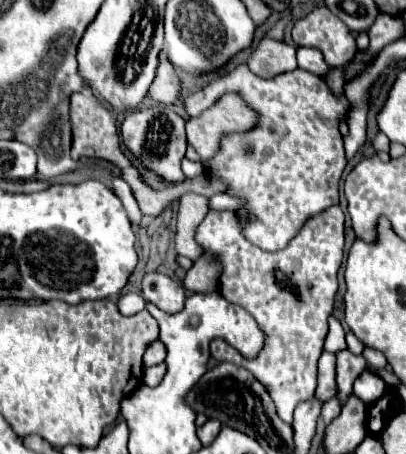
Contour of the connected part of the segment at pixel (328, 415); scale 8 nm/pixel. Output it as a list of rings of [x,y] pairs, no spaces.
[[[336,399],[324,401],[324,407],[322,407],[322,419],[324,419],[326,425],[330,425],[332,419],[340,413],[340,407],[342,407],[342,403],[336,403]]]

